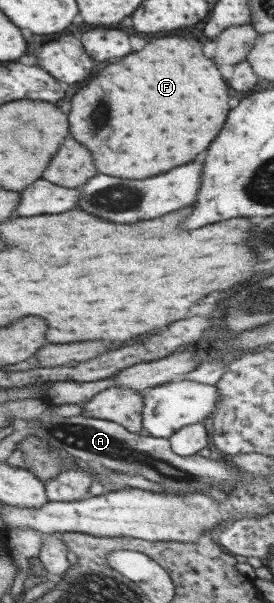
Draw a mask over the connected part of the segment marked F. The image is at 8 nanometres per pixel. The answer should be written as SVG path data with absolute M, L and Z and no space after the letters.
M171 36L171 38L157 38L157 40L151 40L145 48L141 48L137 54L127 54L123 56L119 62L115 64L109 64L101 70L101 76L97 74L95 78L91 78L83 88L79 88L73 96L71 96L71 108L67 112L67 124L69 124L69 136L79 142L81 146L85 146L93 158L93 166L99 174L111 174L115 178L149 178L149 176L155 176L155 174L161 174L161 172L167 172L175 166L181 166L181 164L187 164L191 162L199 152L203 152L209 142L217 136L217 132L221 130L223 122L225 122L225 116L227 116L227 88L225 88L225 82L223 78L219 76L215 64L207 58L201 56L201 44L195 42L195 40L183 40L179 36Z

